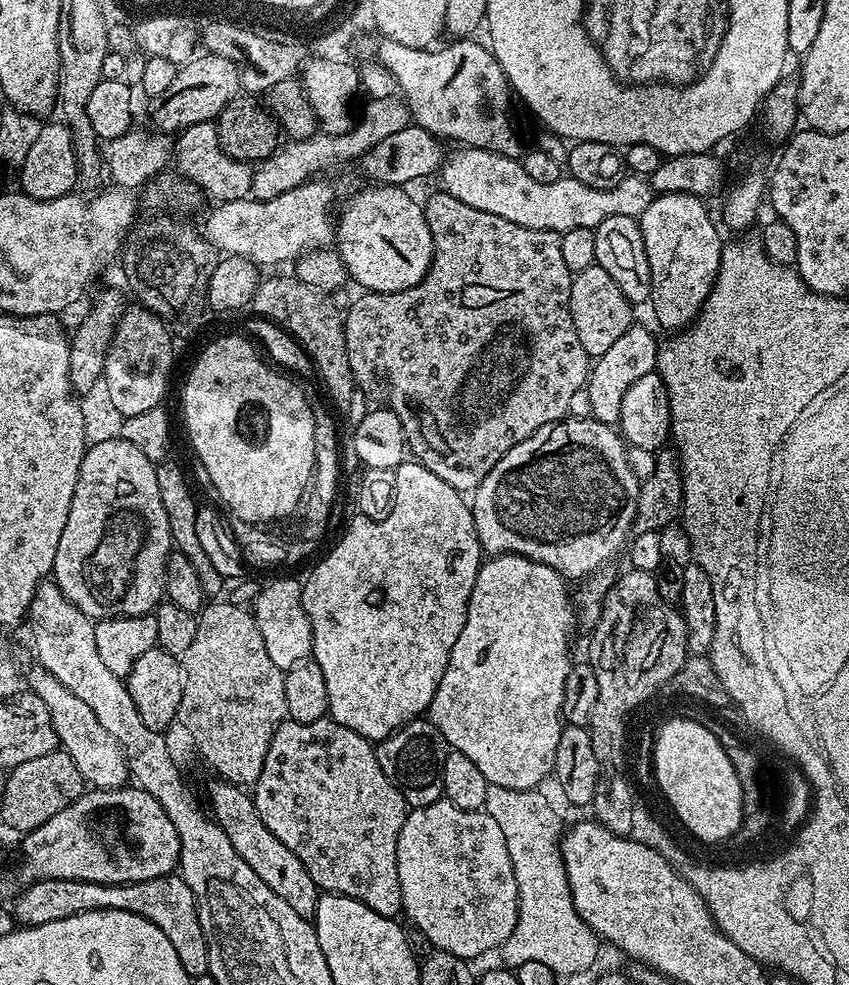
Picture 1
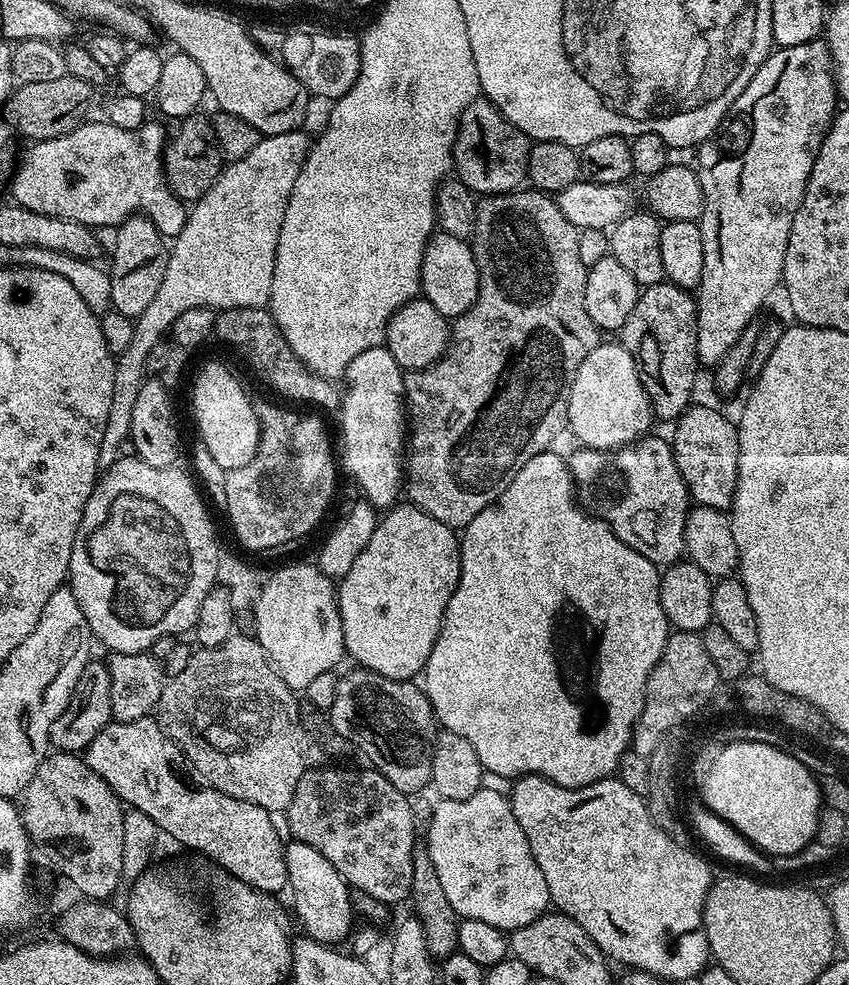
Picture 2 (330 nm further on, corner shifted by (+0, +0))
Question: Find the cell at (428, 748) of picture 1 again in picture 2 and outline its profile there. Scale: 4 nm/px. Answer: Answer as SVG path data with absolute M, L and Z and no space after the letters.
M359 666L353 669L353 672L340 676L338 691L334 694L334 706L330 710L332 728L349 745L353 744L361 752L359 755L373 769L381 772L399 792L413 794L422 791L424 787L427 789L432 782L432 756L436 750L438 721L423 687L412 680L391 680Z

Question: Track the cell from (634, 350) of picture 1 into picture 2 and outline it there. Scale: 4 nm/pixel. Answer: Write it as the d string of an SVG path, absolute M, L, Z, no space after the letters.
M662 283L662 284L649 284L643 289L638 298L638 302L634 302L634 310L630 310L630 318L626 318L626 322L620 327L618 333L619 343L623 344L625 350L631 354L634 362L636 363L636 369L640 375L640 381L642 386L646 390L648 400L652 404L652 414L657 421L669 420L669 422L675 422L680 419L680 415L686 411L688 407L693 403L692 391L696 388L696 371L702 368L700 359L698 358L698 330L696 329L696 297L689 289L680 288L677 284Z

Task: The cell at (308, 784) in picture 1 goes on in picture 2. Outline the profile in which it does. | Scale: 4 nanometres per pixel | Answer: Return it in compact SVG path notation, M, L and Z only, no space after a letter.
M367 768L363 773L342 773L342 772L312 772L304 783L300 784L298 792L294 792L294 798L290 802L286 819L288 819L288 828L292 831L291 839L293 841L305 844L306 846L314 846L314 850L318 850L318 854L322 854L322 858L326 858L326 862L332 860L336 864L337 870L344 872L342 878L347 882L349 889L361 892L364 896L369 896L372 900L377 900L380 904L396 904L399 900L407 901L412 895L412 879L414 878L414 854L418 851L416 844L416 820L412 817L412 804L405 793L399 792L391 782L386 779L381 772L372 768Z

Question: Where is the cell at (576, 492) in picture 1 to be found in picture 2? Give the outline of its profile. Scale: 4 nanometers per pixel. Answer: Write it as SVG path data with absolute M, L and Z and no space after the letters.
M645 435L635 444L614 448L610 452L580 446L573 456L567 457L567 462L579 491L580 488L584 491L583 503L599 519L605 520L610 530L614 530L614 534L618 534L618 538L622 538L622 542L630 546L630 550L638 550L642 558L650 558L650 562L658 566L667 566L677 563L685 555L684 535L690 511L690 497L686 482L674 462L671 443L665 437L663 440L660 436L652 435Z

